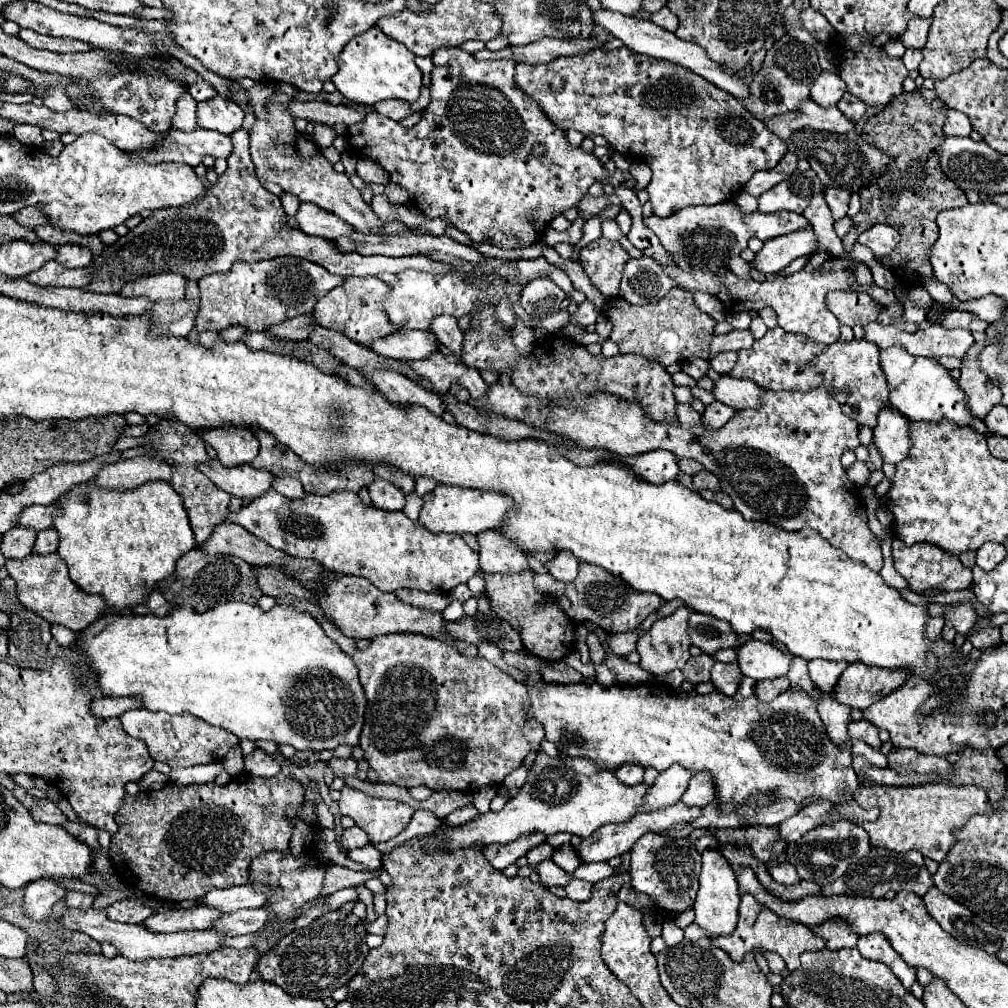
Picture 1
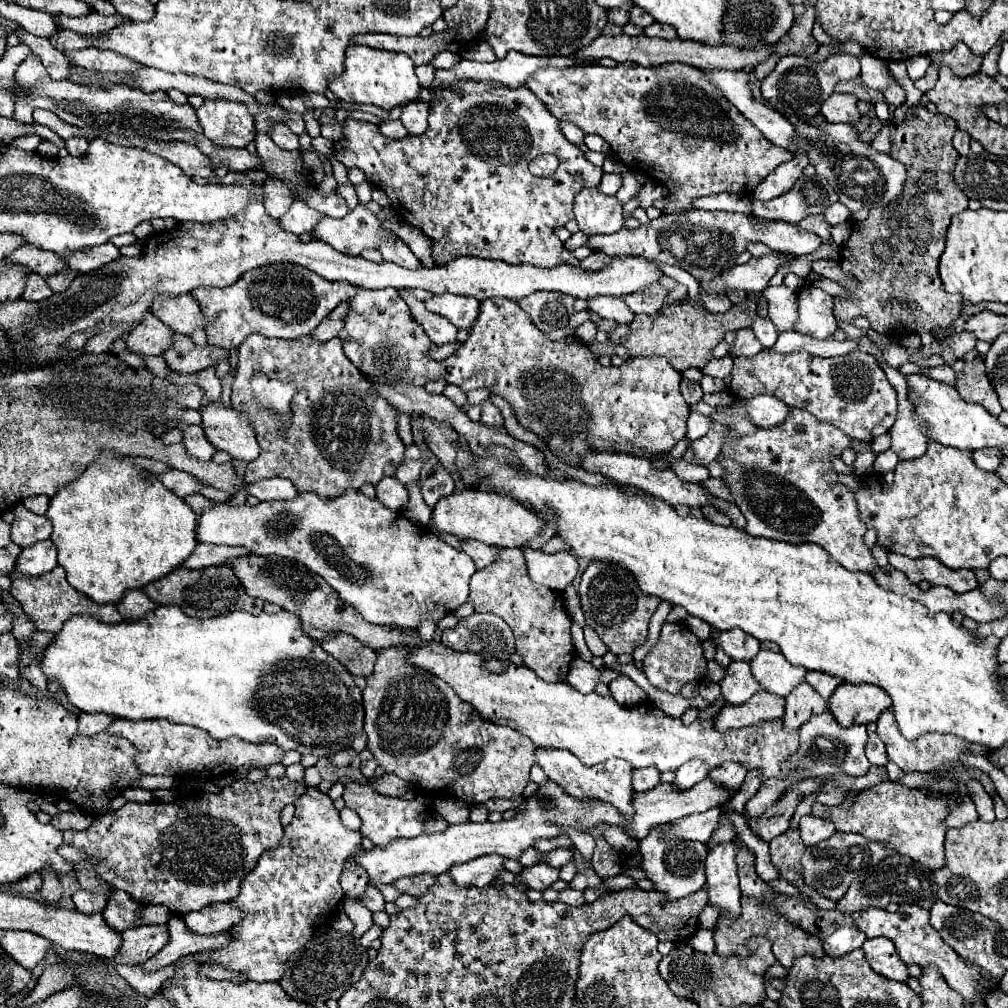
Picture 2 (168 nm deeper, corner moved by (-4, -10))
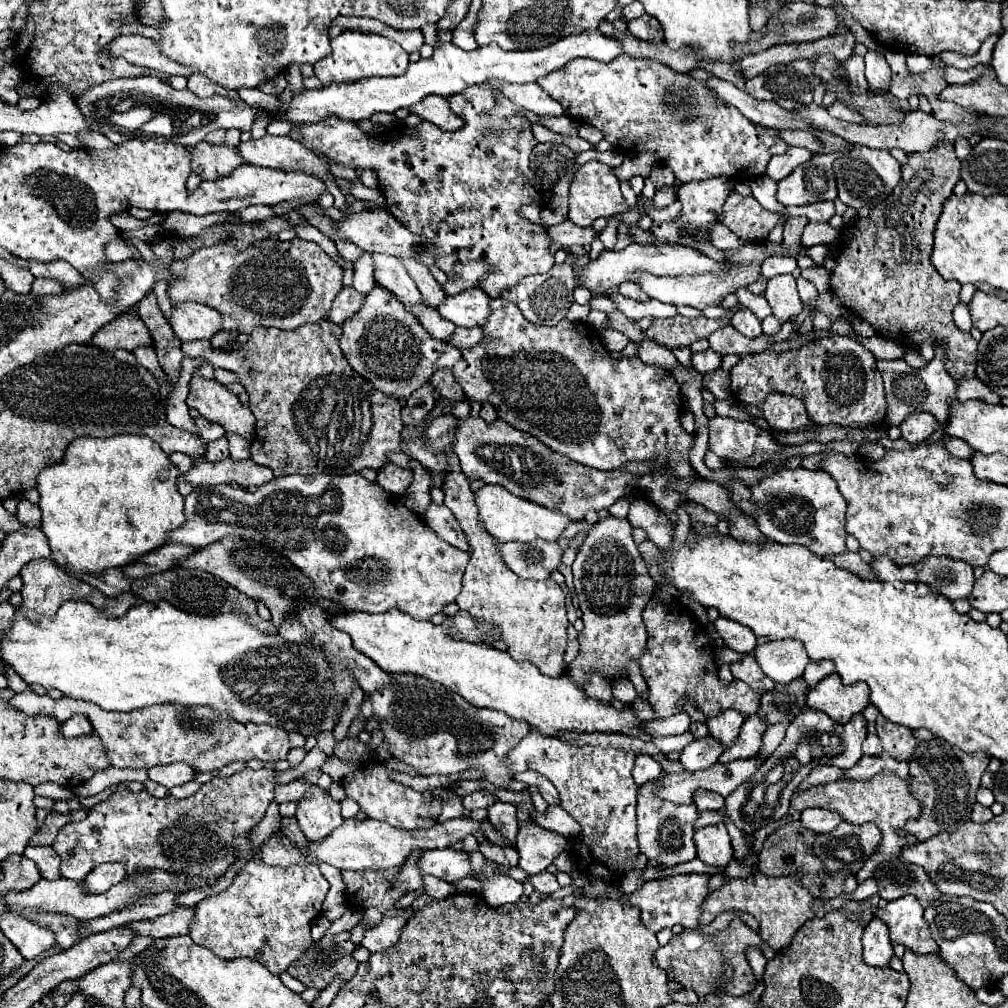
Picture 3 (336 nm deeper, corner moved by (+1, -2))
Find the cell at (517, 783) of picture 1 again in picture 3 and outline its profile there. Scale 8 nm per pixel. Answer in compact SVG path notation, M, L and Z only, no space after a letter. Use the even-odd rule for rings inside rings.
M474 792L474 794L468 794L462 798L462 804L466 810L476 810L476 808L488 808L490 802L494 802L496 796L494 794L484 794L484 792Z

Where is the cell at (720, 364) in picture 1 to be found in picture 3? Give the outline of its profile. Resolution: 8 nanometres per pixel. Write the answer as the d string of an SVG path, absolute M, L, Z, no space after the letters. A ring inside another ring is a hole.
M712 350L692 354L692 366L700 374L708 374L708 372L714 372L716 368L720 368L720 360L722 360L722 356L720 354L714 354Z

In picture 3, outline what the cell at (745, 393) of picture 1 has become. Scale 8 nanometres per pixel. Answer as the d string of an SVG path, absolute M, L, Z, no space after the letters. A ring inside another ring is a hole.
M770 394L762 404L762 412L770 428L780 432L796 432L810 424L806 406L802 400L786 394Z

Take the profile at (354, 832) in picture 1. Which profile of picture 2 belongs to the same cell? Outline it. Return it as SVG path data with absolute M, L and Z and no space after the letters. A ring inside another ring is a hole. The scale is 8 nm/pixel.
M307 788L305 794L295 802L295 818L285 828L283 842L275 850L267 850L261 854L255 870L247 874L241 882L241 892L235 900L231 900L233 906L241 908L245 912L245 918L239 922L237 928L233 928L233 940L229 948L207 952L211 956L211 964L223 964L235 972L245 974L253 982L271 982L279 980L283 976L283 968L287 958L303 948L319 922L319 916L325 912L335 912L343 900L343 890L339 886L339 876L343 870L345 858L359 854L363 850L361 846L361 834L347 830L341 820L339 812L335 810L331 798L323 794L319 788Z

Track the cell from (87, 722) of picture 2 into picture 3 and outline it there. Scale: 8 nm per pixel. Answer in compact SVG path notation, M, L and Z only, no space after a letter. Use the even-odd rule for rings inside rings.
M72 716L70 720L62 722L60 724L60 734L64 734L66 738L76 738L76 736L84 736L84 734L90 734L92 732L92 726L90 726L90 720L86 716Z

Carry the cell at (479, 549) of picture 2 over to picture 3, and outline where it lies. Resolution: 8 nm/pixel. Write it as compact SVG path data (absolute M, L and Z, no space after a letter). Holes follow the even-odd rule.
M430 504L424 512L424 522L442 538L446 540L448 544L452 544L454 548L458 550L470 550L468 546L468 540L466 540L466 534L462 532L458 520L450 514L450 510L442 504Z

